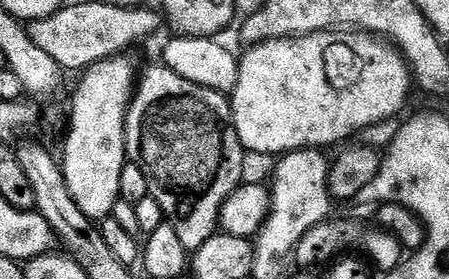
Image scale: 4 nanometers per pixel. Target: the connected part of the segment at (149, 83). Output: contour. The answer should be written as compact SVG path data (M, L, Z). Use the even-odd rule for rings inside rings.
M157 65L143 78L141 75L136 90L137 97L142 97L150 105L142 118L140 165L150 185L149 197L154 197L155 204L166 217L163 219L173 228L176 236L180 236L180 244L184 244L186 251L193 252L219 229L218 213L222 210L224 200L241 183L246 150L234 127L234 115L230 112L230 98L227 95L200 84L192 84L192 80L169 74L165 65Z

